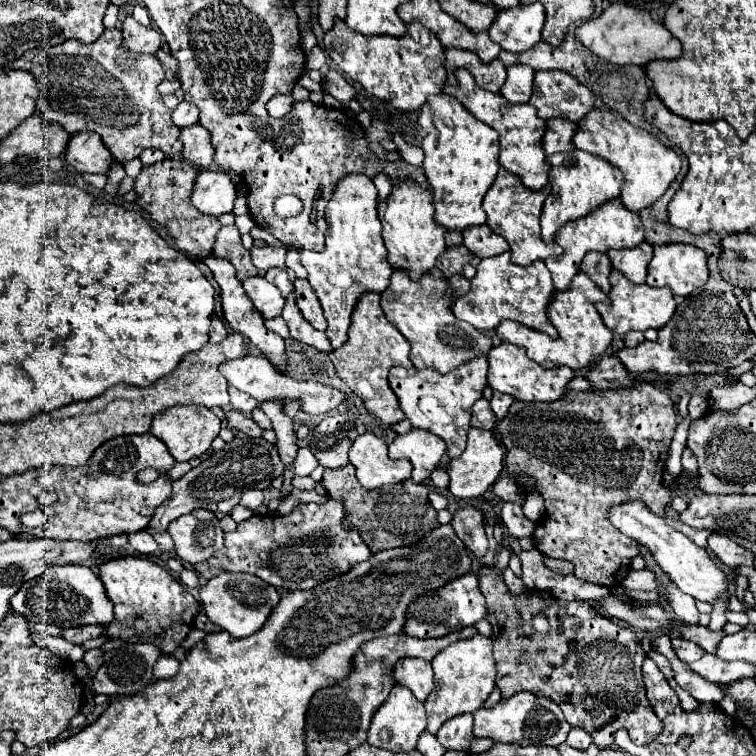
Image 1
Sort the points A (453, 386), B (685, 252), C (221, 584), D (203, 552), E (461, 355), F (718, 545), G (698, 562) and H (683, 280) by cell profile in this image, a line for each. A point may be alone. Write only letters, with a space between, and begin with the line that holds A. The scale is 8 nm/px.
A
B H
C
D
E
F
G

